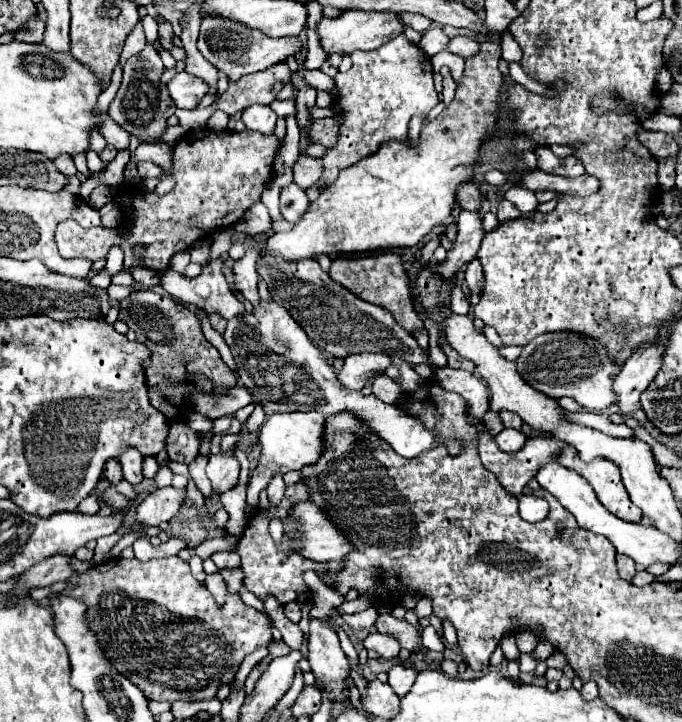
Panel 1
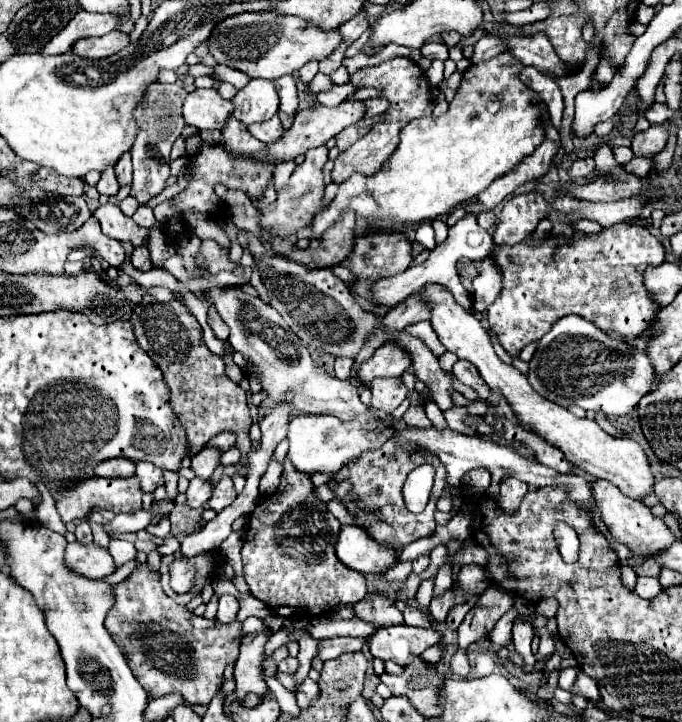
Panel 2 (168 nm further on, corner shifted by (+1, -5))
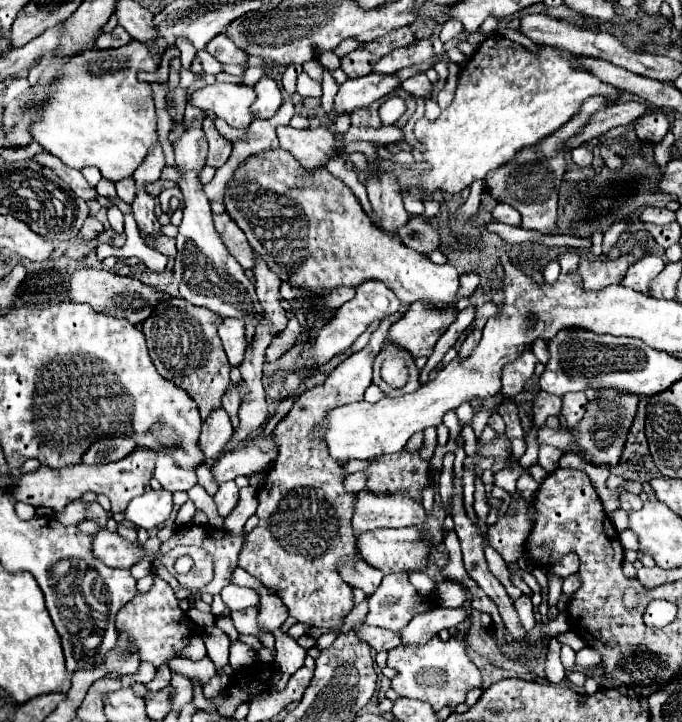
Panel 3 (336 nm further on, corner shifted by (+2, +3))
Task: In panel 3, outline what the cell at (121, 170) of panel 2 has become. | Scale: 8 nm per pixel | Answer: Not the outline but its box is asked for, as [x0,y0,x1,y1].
[116,179,136,203]

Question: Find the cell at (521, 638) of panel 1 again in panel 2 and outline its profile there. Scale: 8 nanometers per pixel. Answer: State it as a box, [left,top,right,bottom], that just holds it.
[513,621,535,671]

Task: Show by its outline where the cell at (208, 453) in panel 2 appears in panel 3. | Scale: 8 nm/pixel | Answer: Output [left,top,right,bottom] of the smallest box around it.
[200,409,232,459]

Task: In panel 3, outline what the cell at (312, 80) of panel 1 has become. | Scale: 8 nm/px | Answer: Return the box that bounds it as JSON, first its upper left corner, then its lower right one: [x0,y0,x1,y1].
[252,77,282,119]

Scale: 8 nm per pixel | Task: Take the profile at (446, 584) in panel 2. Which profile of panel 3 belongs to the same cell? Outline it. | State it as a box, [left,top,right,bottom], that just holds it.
[438,453,454,515]

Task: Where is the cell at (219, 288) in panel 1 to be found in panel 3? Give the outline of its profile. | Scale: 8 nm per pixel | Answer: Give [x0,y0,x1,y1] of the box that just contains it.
[218,319,246,367]

